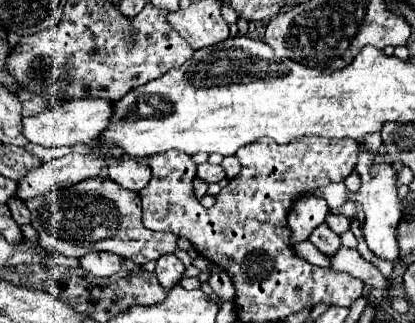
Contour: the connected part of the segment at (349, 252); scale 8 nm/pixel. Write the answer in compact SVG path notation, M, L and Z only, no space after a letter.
M341 246L337 250L337 254L333 256L327 256L329 264L331 264L331 270L335 272L347 272L347 274L353 274L355 278L363 280L367 286L371 288L387 288L389 282L381 276L381 272L371 264L367 262L359 252L357 248L347 248L347 246Z

